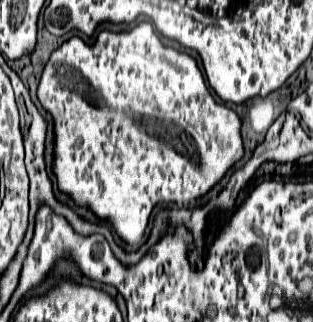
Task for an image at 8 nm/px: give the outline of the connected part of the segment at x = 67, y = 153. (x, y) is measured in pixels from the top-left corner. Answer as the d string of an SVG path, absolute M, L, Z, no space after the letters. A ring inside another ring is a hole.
M142 22L128 32L108 32L108 30L104 30L96 36L92 46L88 46L78 36L70 38L58 50L52 52L52 56L50 56L50 60L48 60L48 64L42 72L40 86L38 86L38 100L54 118L54 132L56 132L54 174L56 174L56 180L58 180L58 188L62 192L66 192L68 196L72 196L72 200L76 204L90 208L98 218L112 220L114 230L118 232L118 236L126 244L140 244L140 240L144 236L144 228L148 226L148 220L150 220L150 212L156 204L160 204L160 202L188 204L188 202L204 196L228 170L233 170L234 164L244 156L244 146L242 146L242 138L240 138L242 122L236 116L236 112L214 100L214 96L210 94L210 90L204 82L204 76L202 76L196 60L192 56L184 54L184 52L162 46L158 32L154 32L152 27L154 25L150 22ZM148 116L154 116L154 136L150 136L146 132L146 126L144 126L144 120Z

